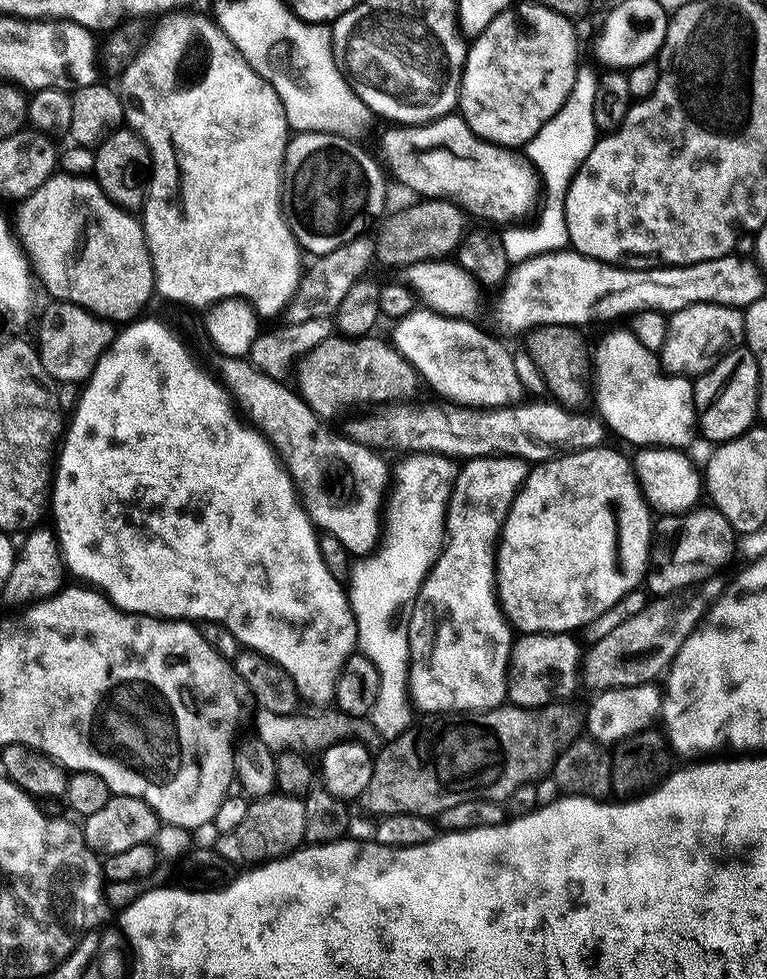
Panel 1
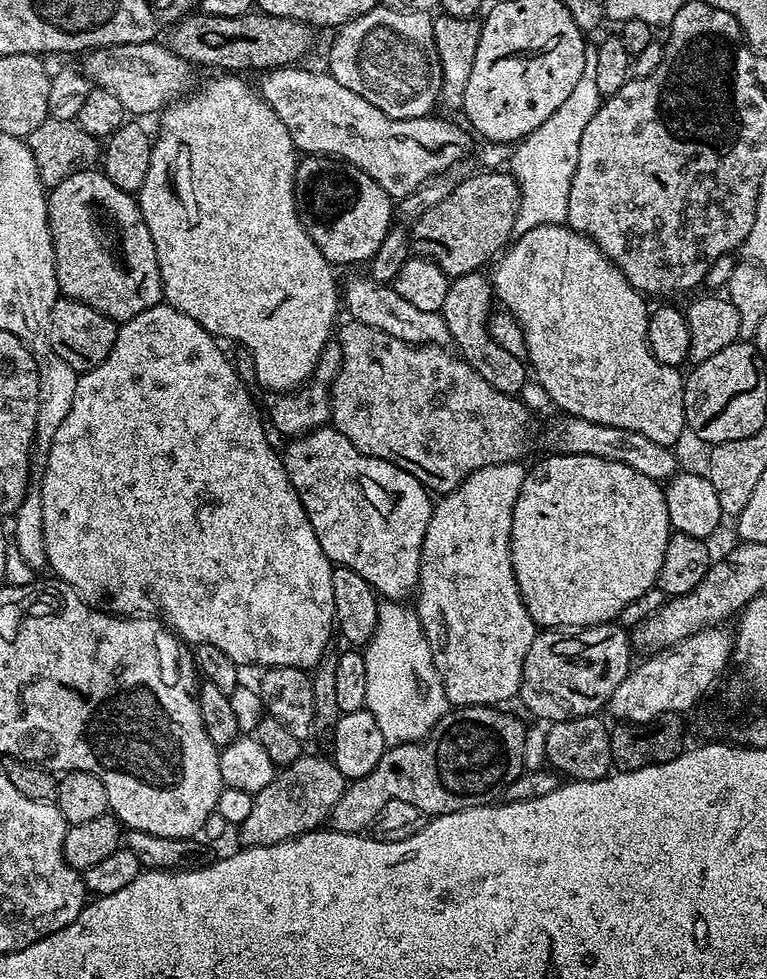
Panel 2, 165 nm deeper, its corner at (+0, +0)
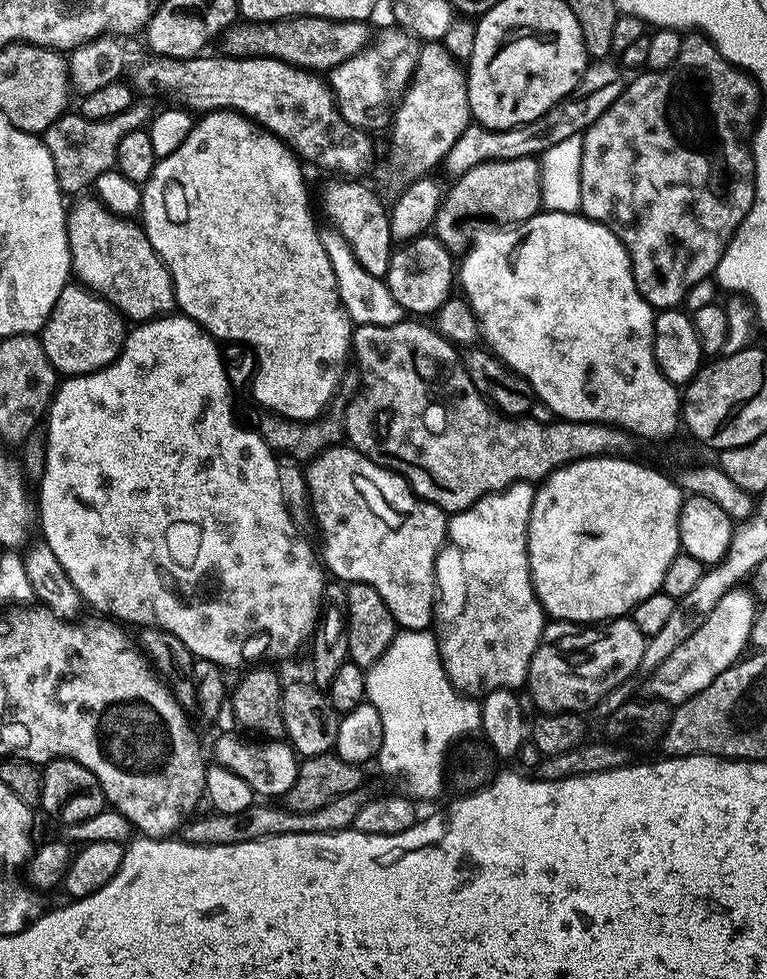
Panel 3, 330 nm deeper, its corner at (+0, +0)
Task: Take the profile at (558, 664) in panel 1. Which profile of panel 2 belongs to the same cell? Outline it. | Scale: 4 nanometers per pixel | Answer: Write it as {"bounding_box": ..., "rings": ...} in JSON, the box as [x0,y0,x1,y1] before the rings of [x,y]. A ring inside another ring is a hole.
{"bounding_box":[518,622,633,722],"rings":[[[616,622],[579,630],[541,631],[526,650],[518,700],[545,722],[599,713],[633,667],[632,652],[629,633]]]}

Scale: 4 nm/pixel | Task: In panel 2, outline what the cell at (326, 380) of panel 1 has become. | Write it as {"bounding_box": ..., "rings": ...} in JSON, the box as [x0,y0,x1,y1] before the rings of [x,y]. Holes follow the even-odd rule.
{"bounding_box":[330,319,530,494],"rings":[[[349,319],[347,323],[341,323],[338,328],[338,339],[342,349],[342,357],[344,356],[344,364],[342,360],[342,367],[337,371],[336,378],[330,385],[332,398],[330,424],[346,438],[350,438],[350,442],[358,451],[406,470],[406,474],[418,478],[418,482],[423,484],[432,494],[452,492],[466,477],[474,474],[474,470],[482,470],[482,466],[515,464],[525,459],[523,456],[524,451],[528,448],[528,419],[530,419],[530,413],[528,407],[516,396],[507,396],[504,392],[494,390],[494,386],[490,386],[490,382],[486,382],[486,378],[479,376],[465,360],[460,359],[459,355],[452,353],[451,356],[447,352],[449,350],[447,347],[435,344],[408,344],[402,338],[394,338],[394,334],[374,330],[374,326],[366,326],[357,320]]]}

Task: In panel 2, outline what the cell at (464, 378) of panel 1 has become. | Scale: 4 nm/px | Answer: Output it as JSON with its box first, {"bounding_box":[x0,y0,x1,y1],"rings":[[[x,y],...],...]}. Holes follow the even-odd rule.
{"bounding_box":[342,278,449,346],"rings":[[[371,278],[352,280],[348,289],[343,289],[342,304],[348,308],[348,316],[362,322],[366,326],[374,326],[374,330],[382,330],[386,334],[394,334],[394,338],[402,338],[408,344],[435,344],[444,346],[449,343],[448,327],[443,315],[430,310],[417,310],[411,302],[398,298],[391,286],[377,284]]]}

